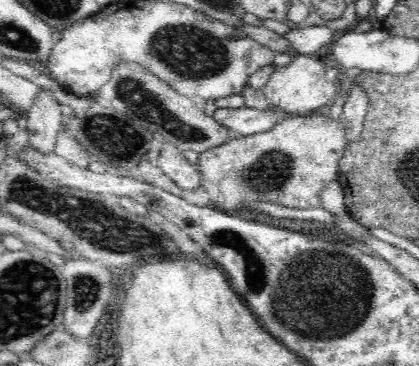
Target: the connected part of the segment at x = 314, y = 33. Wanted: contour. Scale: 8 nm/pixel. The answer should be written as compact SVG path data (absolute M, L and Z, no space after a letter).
M327 26L295 28L283 32L292 54L311 55L315 50L336 39L337 34Z

